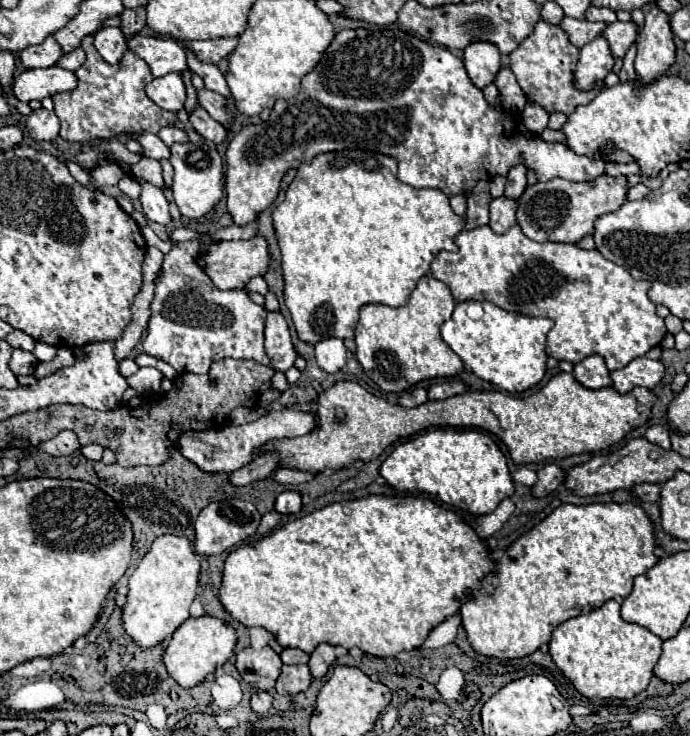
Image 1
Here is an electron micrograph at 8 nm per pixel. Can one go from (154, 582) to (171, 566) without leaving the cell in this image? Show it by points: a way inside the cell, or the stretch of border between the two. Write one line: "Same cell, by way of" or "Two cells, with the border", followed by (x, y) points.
Same cell, by way of (162, 575)

